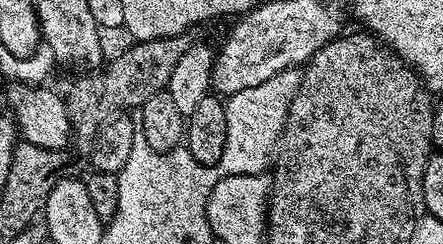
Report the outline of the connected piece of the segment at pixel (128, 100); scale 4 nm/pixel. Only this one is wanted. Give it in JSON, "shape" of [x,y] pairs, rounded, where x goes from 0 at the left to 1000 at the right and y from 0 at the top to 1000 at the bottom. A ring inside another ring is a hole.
{"shape":[[[418,139],[300,172],[284,213],[269,217],[248,262],[244,250],[233,291],[176,307],[165,365],[142,393],[156,496],[165,520],[165,557],[183,570],[192,598],[208,594],[221,529],[237,508],[242,484],[291,451],[282,443],[316,447],[318,426],[332,418],[332,402],[341,402],[352,377],[375,373],[386,287],[395,287],[404,238],[413,238],[429,176],[429,152]]]}

